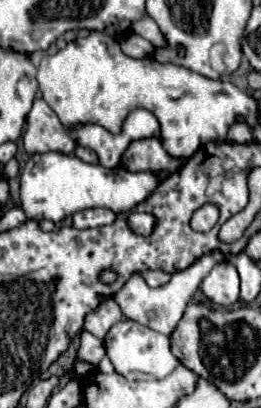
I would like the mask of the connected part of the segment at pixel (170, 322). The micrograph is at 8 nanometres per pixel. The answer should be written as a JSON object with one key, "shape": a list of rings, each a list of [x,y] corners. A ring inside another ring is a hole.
{"shape":[[[214,250],[210,254],[204,254],[200,260],[196,260],[192,266],[188,266],[186,270],[180,270],[180,272],[174,272],[172,274],[172,280],[160,288],[150,288],[144,278],[140,274],[134,274],[126,284],[124,288],[114,296],[114,300],[118,302],[118,306],[122,308],[122,314],[138,324],[144,324],[144,326],[150,326],[152,330],[156,332],[162,332],[166,336],[170,336],[176,328],[176,324],[180,322],[184,310],[186,310],[186,304],[190,302],[192,294],[196,292],[196,288],[200,286],[202,278],[212,270],[214,264],[226,260],[224,254],[220,250]]]}

